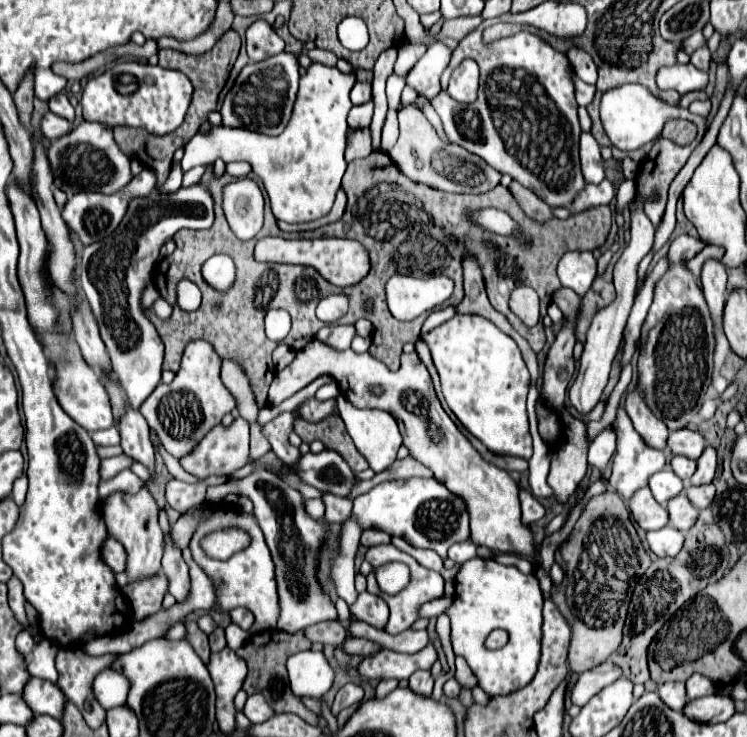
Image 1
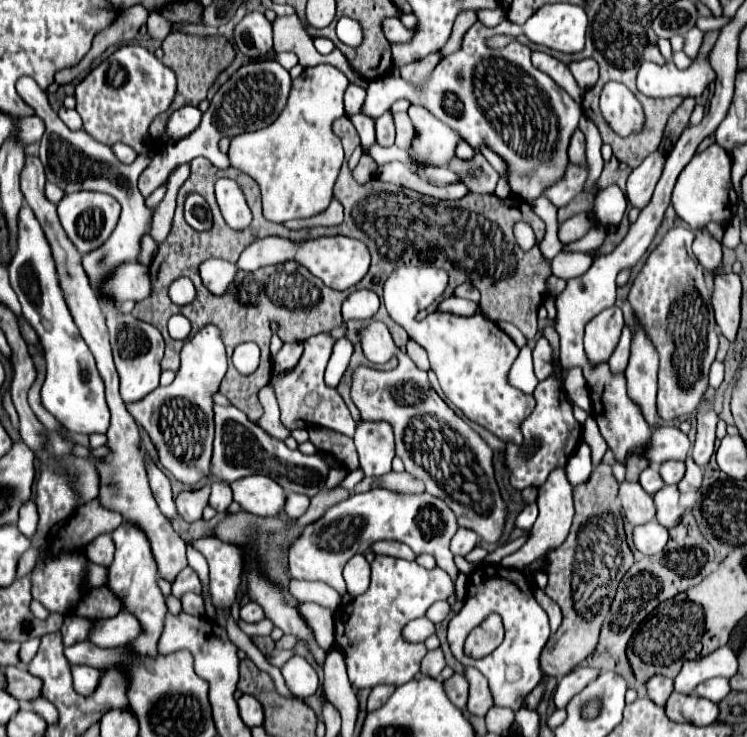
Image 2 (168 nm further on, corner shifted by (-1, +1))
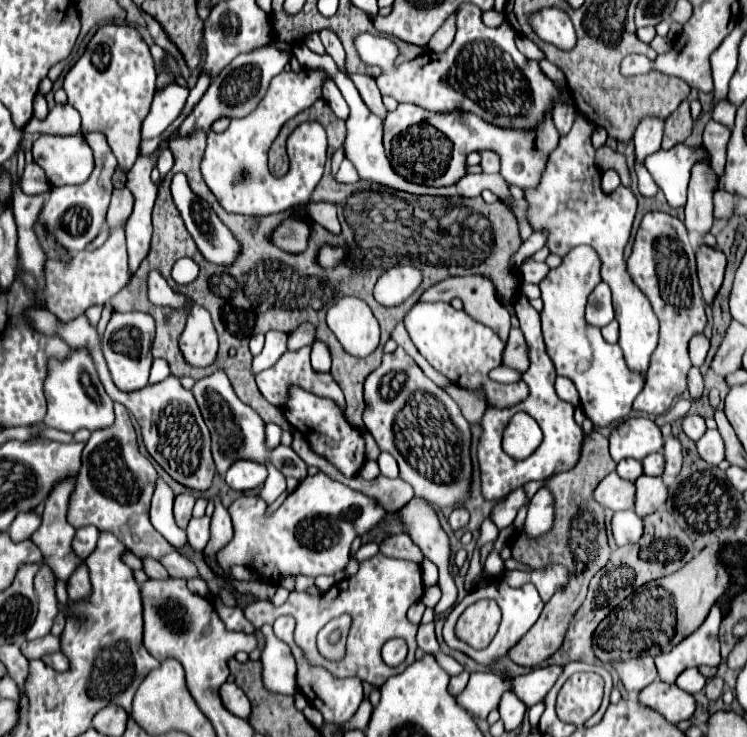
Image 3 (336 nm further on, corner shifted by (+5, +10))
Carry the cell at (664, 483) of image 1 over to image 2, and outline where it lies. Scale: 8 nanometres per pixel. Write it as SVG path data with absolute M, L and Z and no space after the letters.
M648 467L648 469L644 469L642 473L640 473L640 479L638 479L638 483L642 485L642 489L646 491L646 493L656 493L658 489L662 489L662 485L664 485L664 481L662 481L662 477L658 475L658 469L656 467Z

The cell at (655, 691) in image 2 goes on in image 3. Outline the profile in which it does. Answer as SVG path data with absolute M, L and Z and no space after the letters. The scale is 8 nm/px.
M650 656L620 662L620 664L614 664L614 668L618 670L620 680L628 692L642 692L648 684L652 684L658 678L656 664Z

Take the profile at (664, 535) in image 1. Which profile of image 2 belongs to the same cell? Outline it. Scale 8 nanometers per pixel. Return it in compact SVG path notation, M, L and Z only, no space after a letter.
M648 521L644 525L636 525L632 537L640 553L654 555L654 553L662 553L662 547L668 541L668 529L658 525L658 521Z

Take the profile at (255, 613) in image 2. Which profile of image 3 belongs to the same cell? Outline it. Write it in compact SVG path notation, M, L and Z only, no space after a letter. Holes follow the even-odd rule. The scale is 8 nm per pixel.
M376 554L376 556L360 562L360 570L356 576L340 580L322 596L308 596L306 592L292 592L288 602L282 604L280 608L272 606L272 602L268 602L268 600L254 600L248 606L244 606L244 616L256 628L260 628L262 624L274 622L282 614L292 614L296 621L294 640L314 664L328 668L337 678L356 676L364 682L370 682L372 686L382 686L390 676L404 672L414 662L418 626L408 622L406 610L414 602L418 602L422 598L422 594L424 594L424 584L422 584L420 564L410 562L410 560L388 558L384 554ZM340 612L350 614L350 618L352 618L351 631L347 638L344 658L332 662L332 660L326 660L318 652L316 636ZM390 638L404 638L408 642L408 658L406 658L406 662L402 662L396 668L388 666L380 654L384 642Z

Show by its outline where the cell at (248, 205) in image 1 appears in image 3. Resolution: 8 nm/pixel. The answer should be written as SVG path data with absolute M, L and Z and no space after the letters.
M304 68L302 72L292 72L292 70L282 72L272 80L264 100L252 114L248 114L246 118L230 120L228 130L222 134L214 132L207 134L202 174L208 188L226 212L268 216L310 202L310 196L316 184L320 182L326 164L326 152L320 148L320 144L308 146L308 152L314 152L312 156L302 154L302 160L296 160L296 166L292 166L296 178L272 176L268 170L268 150L276 140L280 128L290 118L294 118L302 110L308 110L316 100L322 98L324 80L332 80L332 76L328 72L324 74L320 68Z

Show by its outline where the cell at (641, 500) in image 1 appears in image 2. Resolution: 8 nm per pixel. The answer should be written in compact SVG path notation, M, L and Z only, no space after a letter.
M622 481L618 497L624 517L632 525L644 525L646 521L654 519L654 499L646 491L642 491L638 483Z

